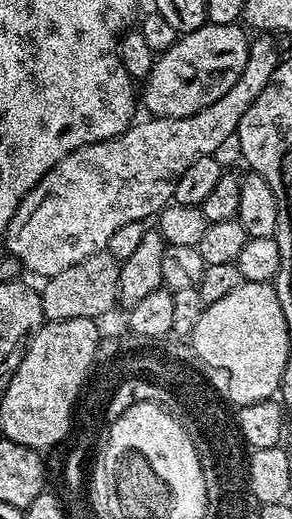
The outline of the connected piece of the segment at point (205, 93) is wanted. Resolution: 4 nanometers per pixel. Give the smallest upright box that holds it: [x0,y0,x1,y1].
[166,23,248,116]

